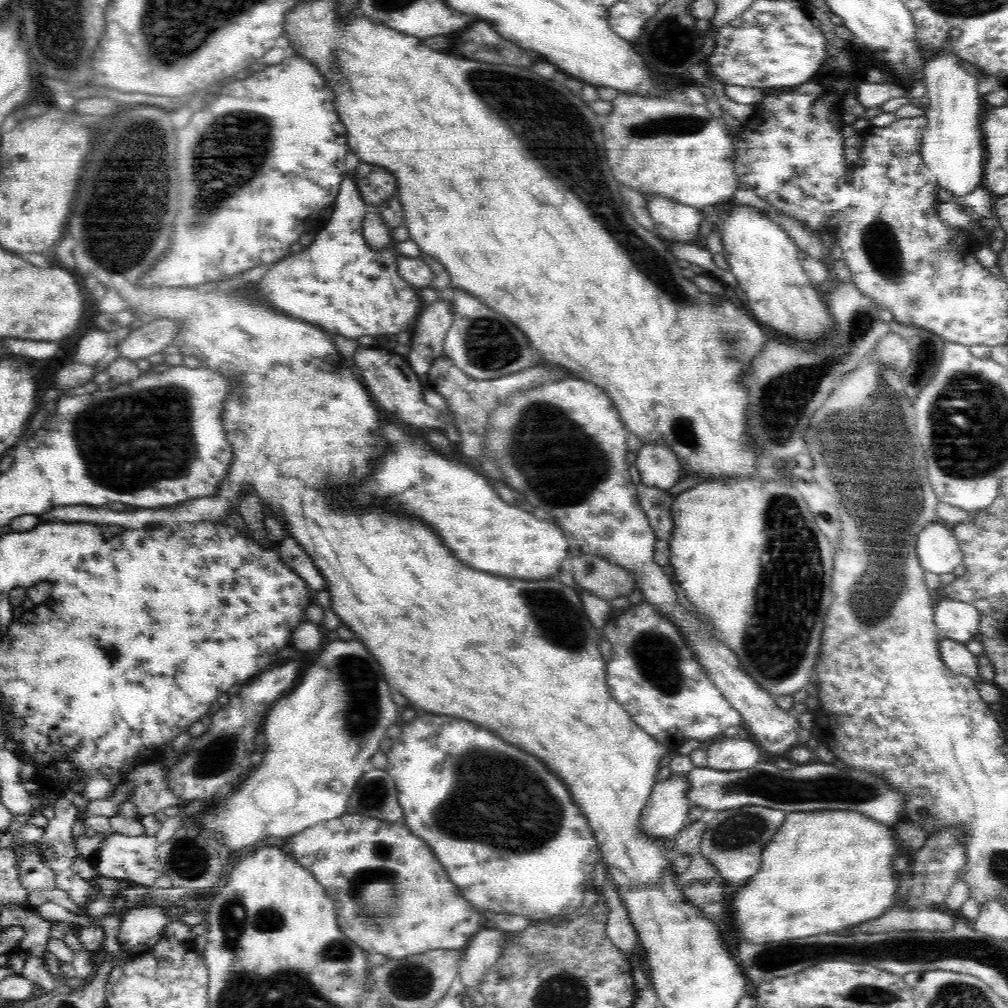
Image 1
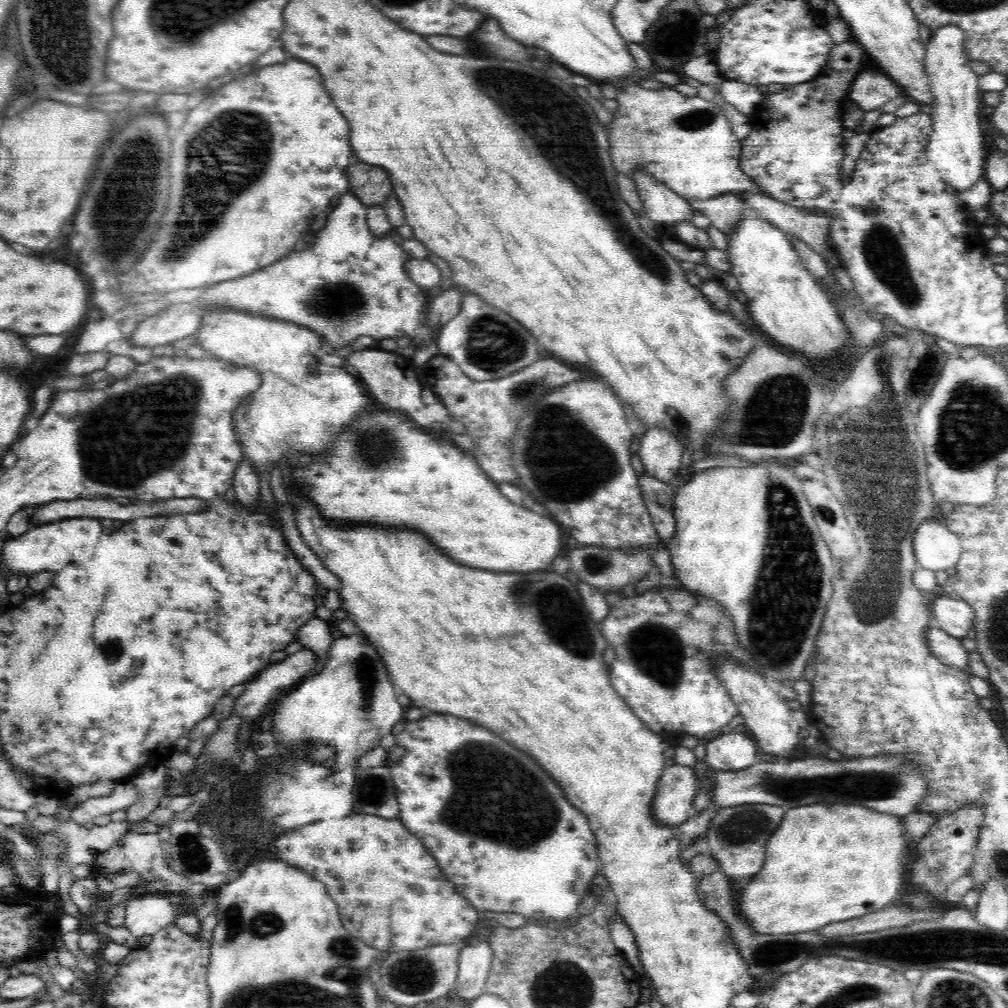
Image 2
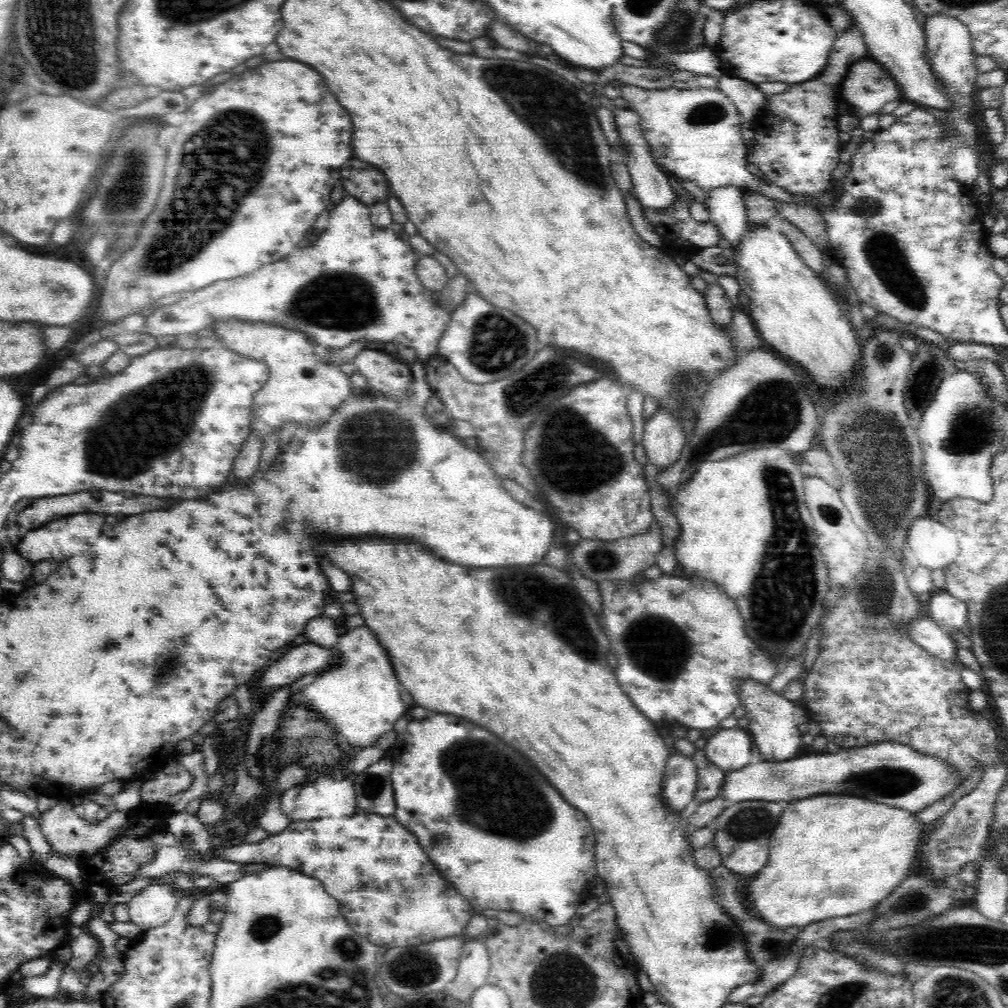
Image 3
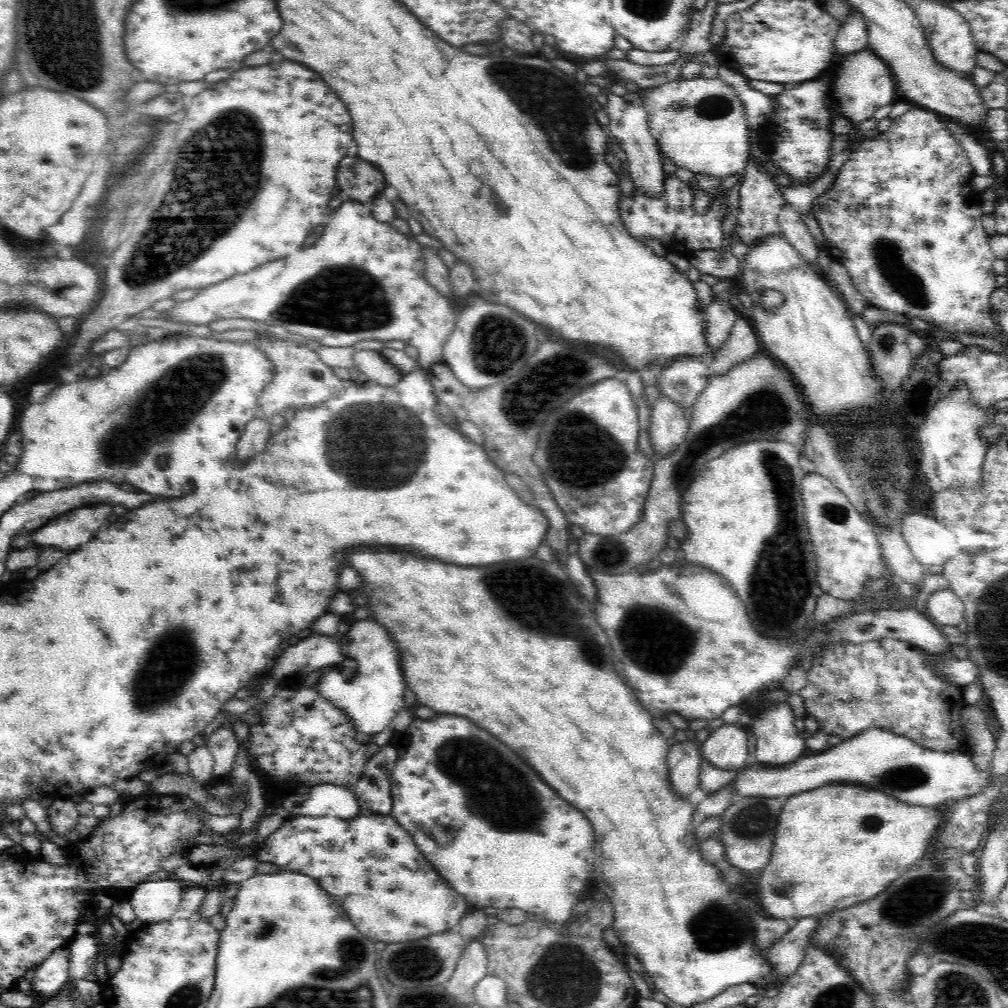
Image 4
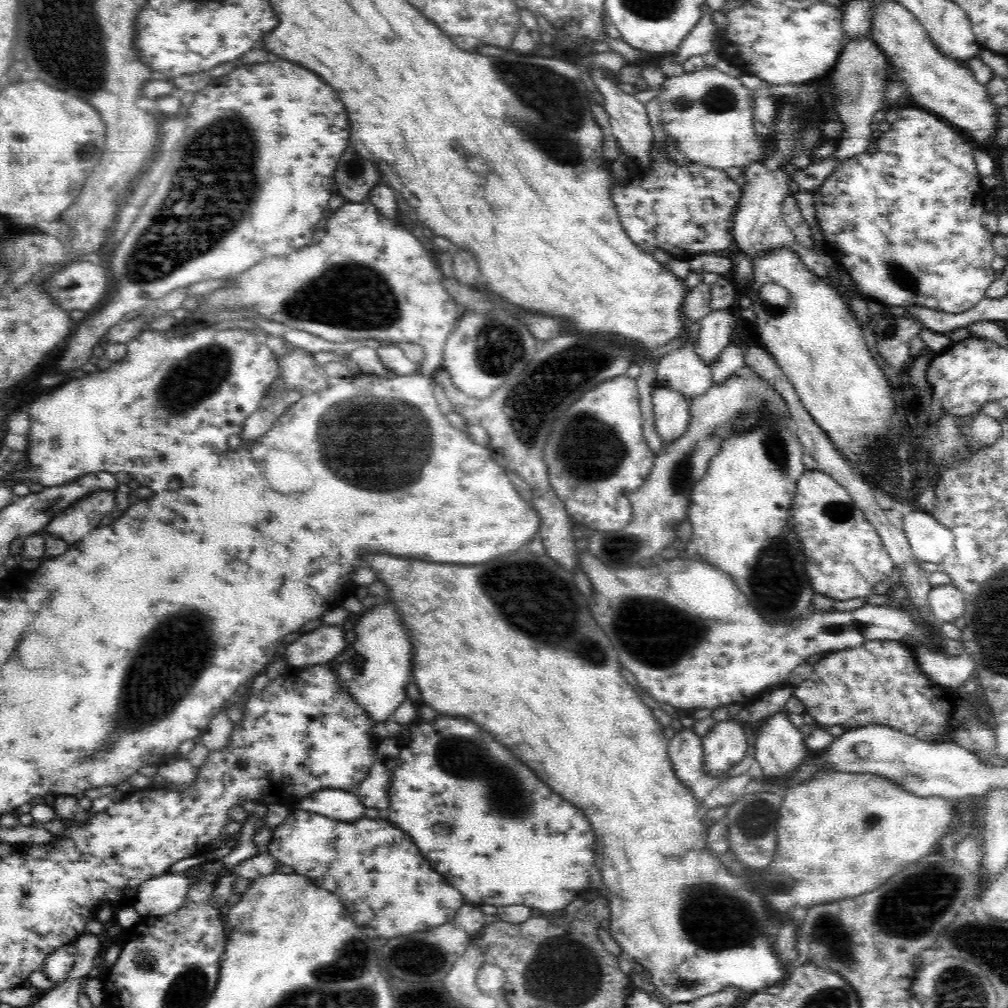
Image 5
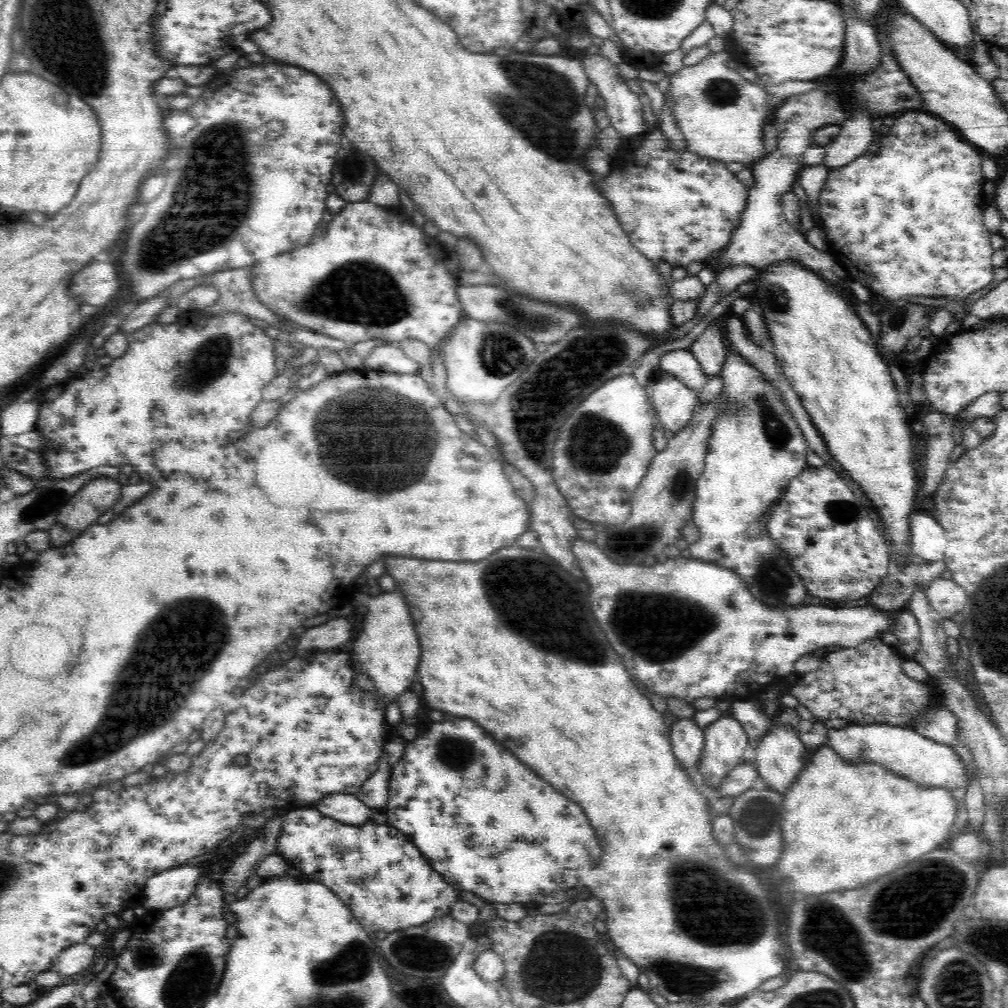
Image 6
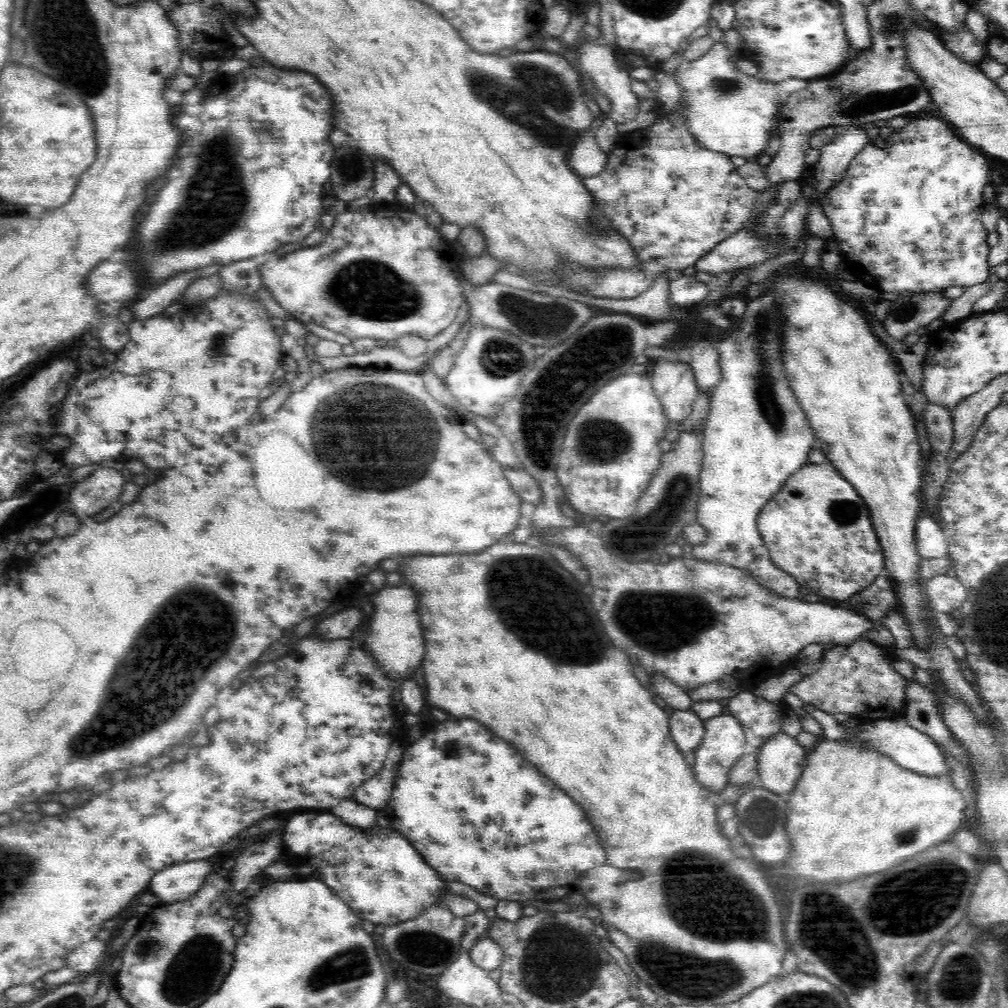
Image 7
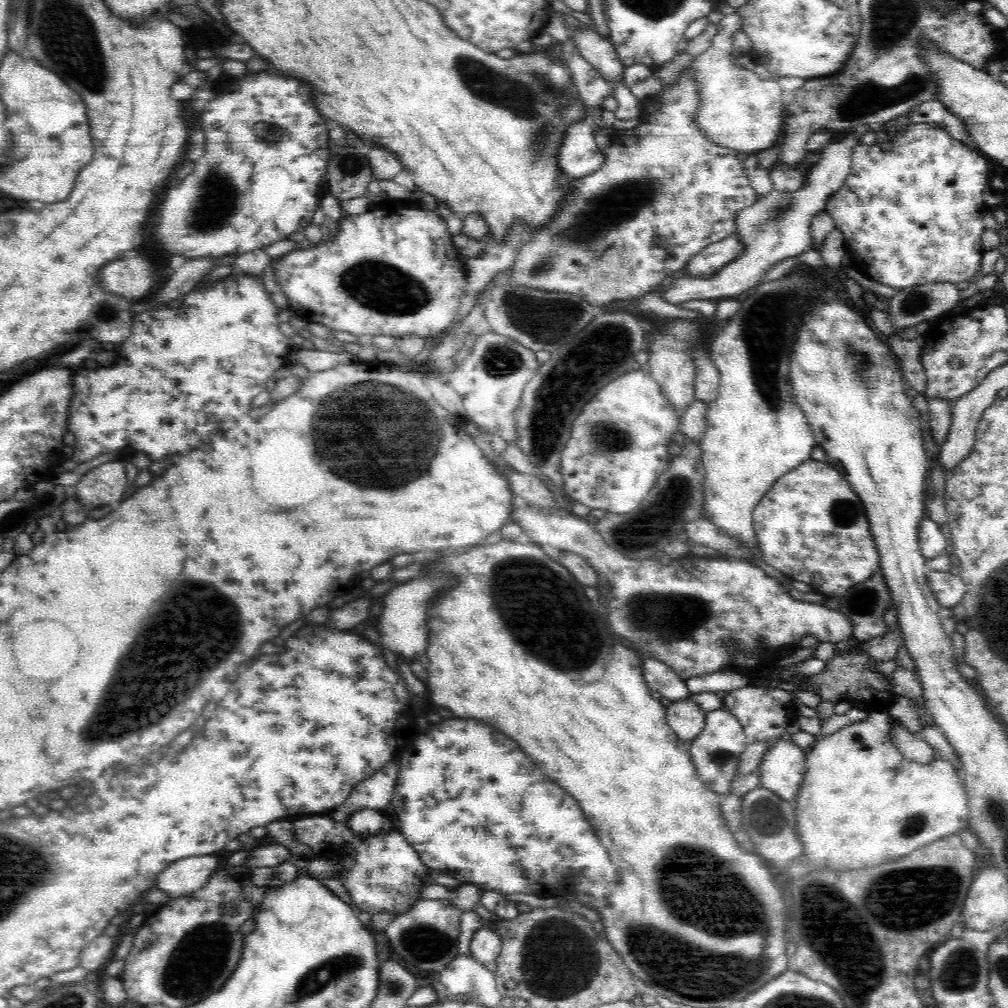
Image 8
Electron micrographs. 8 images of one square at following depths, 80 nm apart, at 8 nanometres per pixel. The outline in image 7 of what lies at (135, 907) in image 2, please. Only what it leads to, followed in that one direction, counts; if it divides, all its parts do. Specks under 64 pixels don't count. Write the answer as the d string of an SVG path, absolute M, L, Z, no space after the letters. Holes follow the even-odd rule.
M206 858L172 864L152 878L149 889L160 898L159 905L186 900L204 884L212 866Z

